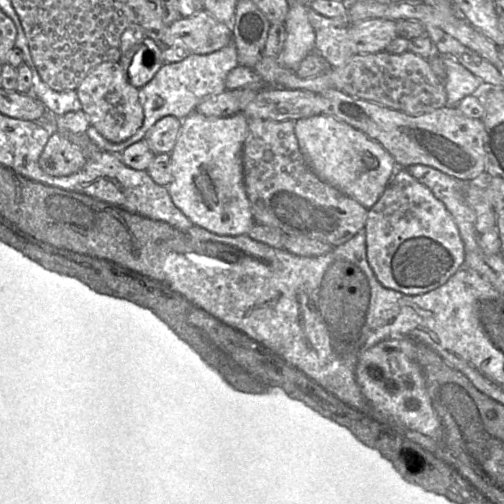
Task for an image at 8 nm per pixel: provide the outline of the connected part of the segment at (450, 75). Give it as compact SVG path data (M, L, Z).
M440 55L445 68L443 84L447 94L446 107L455 107L466 96L473 95L483 84L483 80L447 55Z

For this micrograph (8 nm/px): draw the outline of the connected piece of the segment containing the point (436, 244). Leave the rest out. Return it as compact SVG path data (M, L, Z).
M399 168L373 207L364 226L369 266L381 285L418 295L443 285L462 266L465 248L445 205L405 168Z

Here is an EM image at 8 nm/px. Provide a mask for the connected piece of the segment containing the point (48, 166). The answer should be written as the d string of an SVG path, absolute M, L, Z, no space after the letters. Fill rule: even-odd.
M52 130L40 154L39 165L49 175L68 176L81 170L86 160L79 146Z

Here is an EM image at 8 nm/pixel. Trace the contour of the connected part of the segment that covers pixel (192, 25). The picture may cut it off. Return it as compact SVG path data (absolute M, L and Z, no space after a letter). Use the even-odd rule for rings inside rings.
M204 9L173 21L160 32L159 45L187 49L193 54L210 54L233 41L233 32Z

